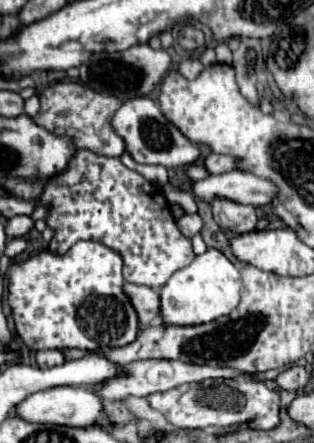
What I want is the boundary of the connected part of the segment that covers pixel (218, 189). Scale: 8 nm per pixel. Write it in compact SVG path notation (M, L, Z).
M233 170L231 174L209 176L193 184L193 194L205 202L211 198L235 198L249 206L269 206L277 198L277 184L273 180L255 176L245 170Z

